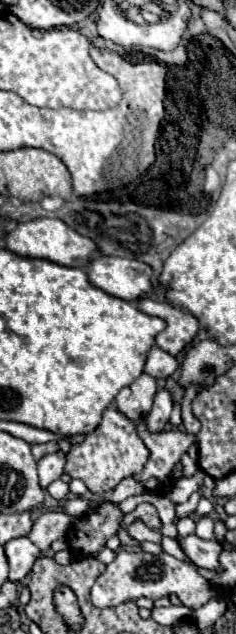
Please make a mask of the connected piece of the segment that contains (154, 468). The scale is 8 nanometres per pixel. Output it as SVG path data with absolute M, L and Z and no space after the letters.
M143 421L137 423L137 431L139 431L145 447L151 453L143 473L135 475L135 479L139 479L139 481L145 481L149 477L157 477L157 479L169 477L171 471L173 471L173 465L181 459L181 455L189 449L189 445L195 443L193 435L189 435L185 431L179 431L179 429L149 433L145 429Z

